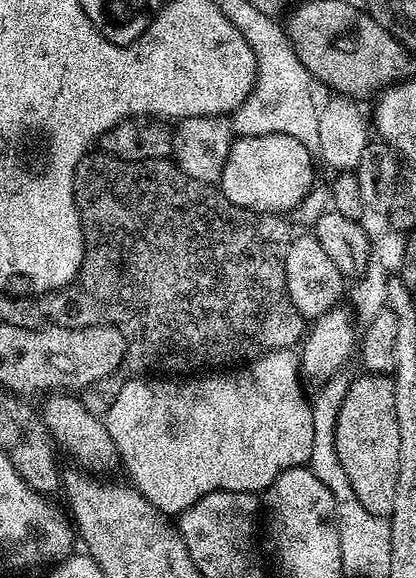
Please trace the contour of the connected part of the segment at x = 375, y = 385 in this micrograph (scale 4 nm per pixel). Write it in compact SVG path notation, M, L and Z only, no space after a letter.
M360 373L346 389L334 429L338 461L350 477L354 497L374 517L388 519L394 509L394 484L398 482L398 417L394 414L394 385L387 375Z

